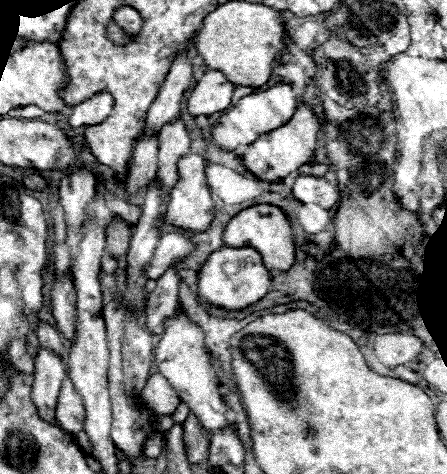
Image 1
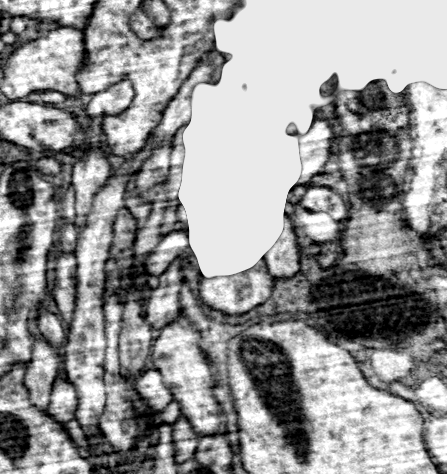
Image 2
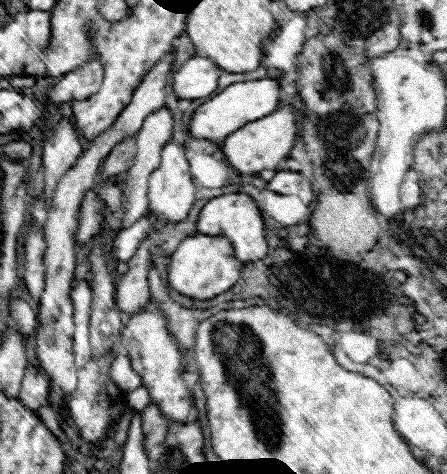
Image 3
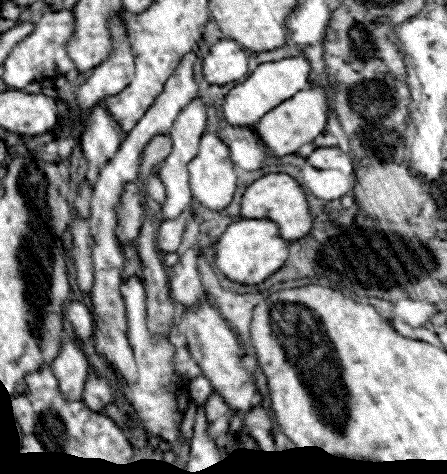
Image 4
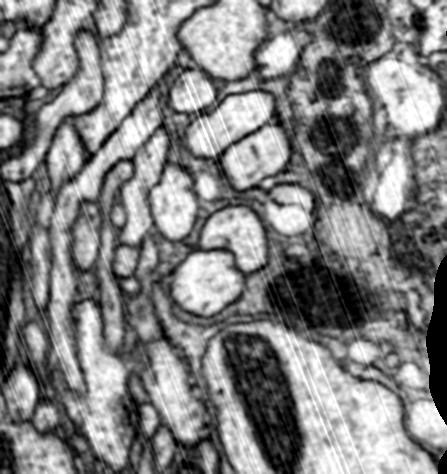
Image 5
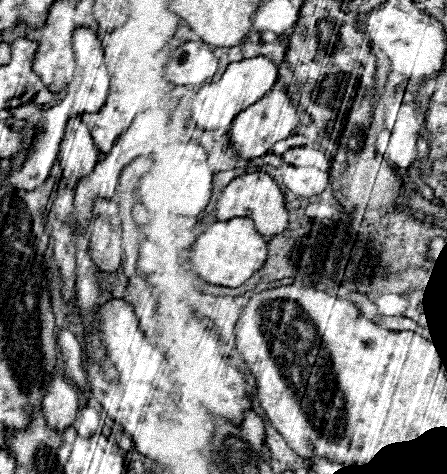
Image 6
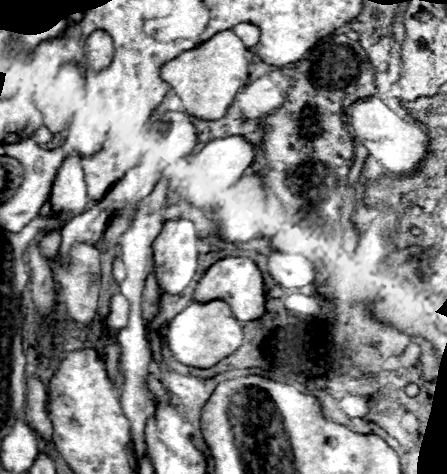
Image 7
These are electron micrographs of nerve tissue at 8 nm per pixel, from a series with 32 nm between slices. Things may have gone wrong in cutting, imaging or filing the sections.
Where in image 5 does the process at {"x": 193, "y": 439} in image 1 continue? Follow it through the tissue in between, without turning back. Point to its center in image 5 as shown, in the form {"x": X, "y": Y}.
{"x": 164, "y": 449}

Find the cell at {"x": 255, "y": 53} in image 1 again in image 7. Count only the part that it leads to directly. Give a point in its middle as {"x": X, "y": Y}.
{"x": 206, "y": 79}

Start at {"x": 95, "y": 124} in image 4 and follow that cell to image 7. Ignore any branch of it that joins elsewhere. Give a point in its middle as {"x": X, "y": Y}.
{"x": 69, "y": 194}

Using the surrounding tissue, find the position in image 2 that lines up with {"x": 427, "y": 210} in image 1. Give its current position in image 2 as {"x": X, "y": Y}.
{"x": 436, "y": 230}

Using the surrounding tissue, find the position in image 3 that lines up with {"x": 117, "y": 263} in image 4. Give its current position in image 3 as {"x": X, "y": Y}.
{"x": 67, "y": 268}

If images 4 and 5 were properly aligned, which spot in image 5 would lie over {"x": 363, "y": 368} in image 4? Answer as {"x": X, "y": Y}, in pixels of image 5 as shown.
{"x": 313, "y": 404}

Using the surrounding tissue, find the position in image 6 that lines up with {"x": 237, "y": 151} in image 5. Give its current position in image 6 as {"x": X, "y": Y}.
{"x": 247, "y": 117}

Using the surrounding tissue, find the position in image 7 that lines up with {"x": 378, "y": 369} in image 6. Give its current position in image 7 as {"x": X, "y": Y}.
{"x": 337, "y": 468}

